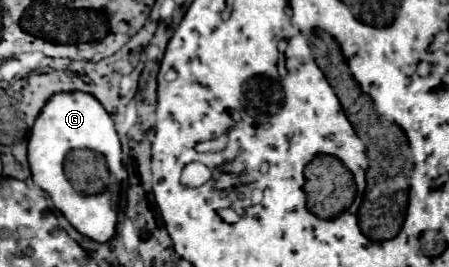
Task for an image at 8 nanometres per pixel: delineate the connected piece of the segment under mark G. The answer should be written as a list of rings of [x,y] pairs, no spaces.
[[[75,91],[71,95],[55,95],[55,99],[49,99],[43,111],[39,113],[31,137],[27,143],[27,156],[31,165],[31,175],[33,181],[49,193],[53,205],[57,211],[63,213],[63,217],[85,237],[97,241],[97,243],[107,243],[115,235],[115,225],[117,225],[117,209],[113,205],[113,187],[106,190],[103,195],[92,195],[87,199],[87,195],[75,195],[71,191],[71,183],[67,183],[63,175],[63,159],[69,151],[73,149],[91,149],[95,153],[101,153],[107,159],[107,167],[113,177],[113,185],[121,183],[127,177],[127,171],[121,161],[121,143],[113,125],[113,119],[107,115],[103,105],[87,93]]]

